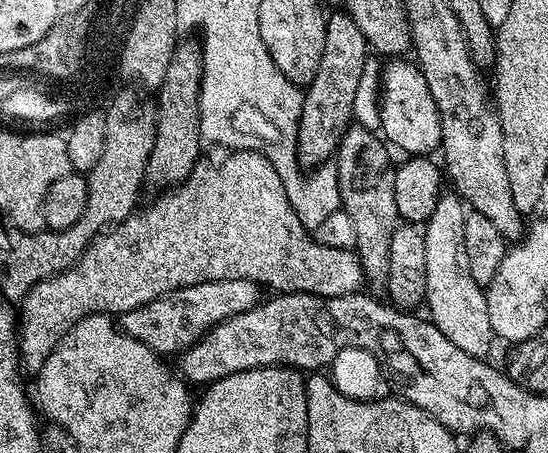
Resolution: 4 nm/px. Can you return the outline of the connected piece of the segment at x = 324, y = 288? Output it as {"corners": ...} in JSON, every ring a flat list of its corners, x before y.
{"corners":[[236,149,223,152,221,155,223,157,219,161,200,159,194,164,194,169,182,181,181,185,159,192,157,194,158,198,151,205,144,206,145,204,143,204,141,208,131,213,129,217,124,218,117,225,95,237,90,246,82,252,76,264,70,266,69,269,65,269,62,273,57,273,55,277,47,277,45,281,36,283,30,288,20,302,20,320,16,325,18,364,23,374,37,375,40,367,44,367,44,359,48,359,48,355,60,344,68,330,76,323,80,323,80,319,84,319,93,313,121,315,132,311,136,307,144,307,144,303,152,303,154,297,162,297,165,293,171,293,196,283,208,283,209,281,219,281,220,279,248,279,249,281,255,281,259,287,271,285,274,291,278,293,311,293,317,297,343,297,349,293,359,292,363,288,362,263,358,258,357,252,353,248,330,249,327,245,321,245,311,234,310,237,306,234,309,233,307,226,303,225,302,220,296,215,296,211,284,191,284,183,280,179,280,175,276,175,276,167,272,167,272,163,265,155,251,149]]}

